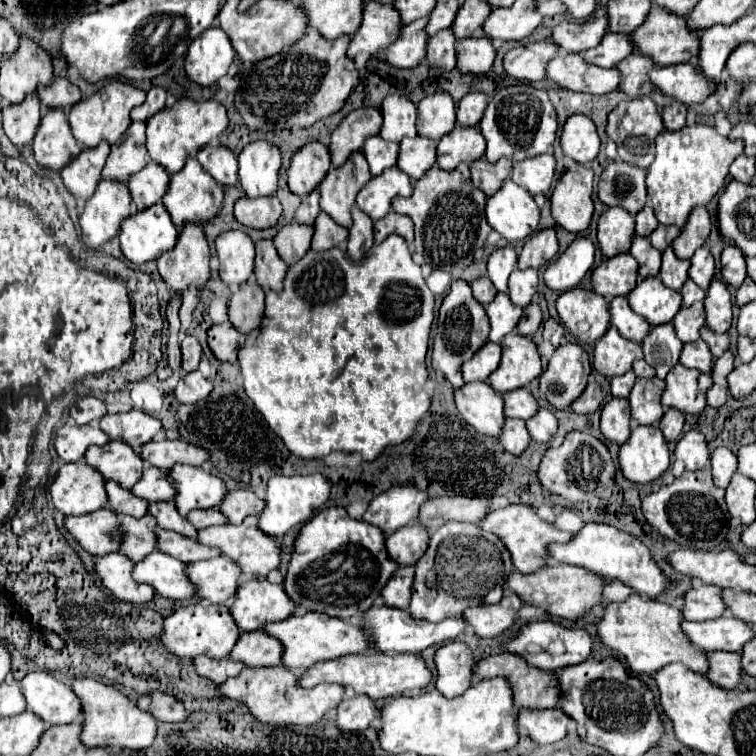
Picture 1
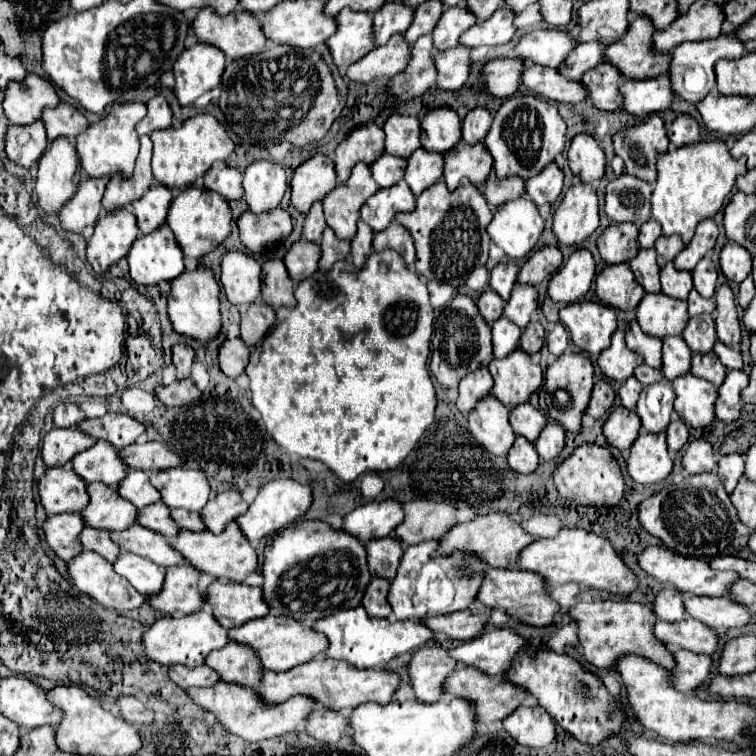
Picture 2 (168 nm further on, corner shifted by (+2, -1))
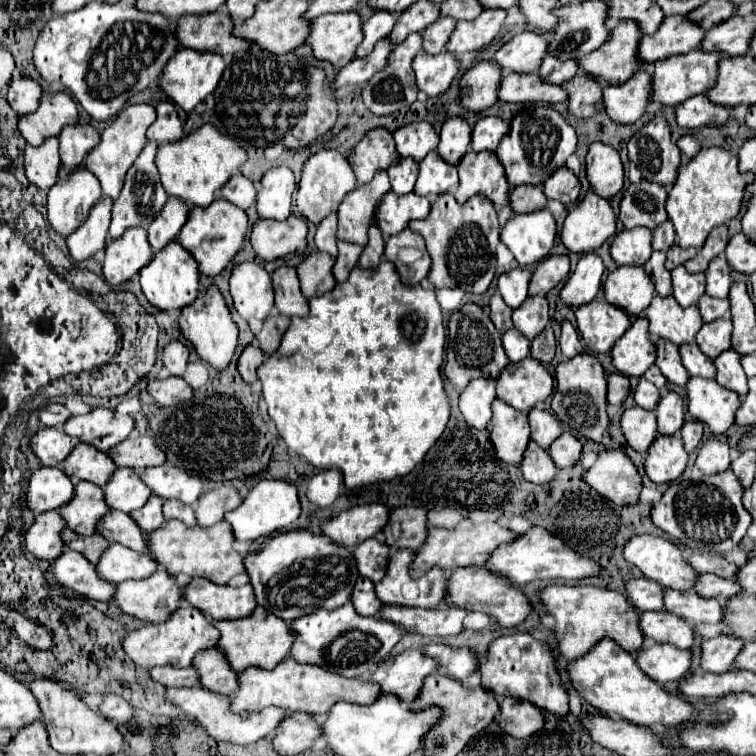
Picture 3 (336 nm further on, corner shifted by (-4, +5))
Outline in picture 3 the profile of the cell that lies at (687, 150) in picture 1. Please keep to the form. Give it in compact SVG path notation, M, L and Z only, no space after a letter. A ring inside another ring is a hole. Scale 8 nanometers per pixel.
M722 147L700 149L700 153L692 161L680 167L678 179L668 193L666 211L676 229L676 243L682 249L686 247L700 249L714 227L728 223L740 213L744 189L752 181L754 175L752 173L742 175L738 171L738 159L732 157L726 149Z

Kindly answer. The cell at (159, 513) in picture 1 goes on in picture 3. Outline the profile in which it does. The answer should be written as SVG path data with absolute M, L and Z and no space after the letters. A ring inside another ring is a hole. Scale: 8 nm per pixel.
M152 495L146 505L134 513L130 513L130 517L136 521L136 525L144 531L150 533L154 529L158 529L164 523L164 515L162 515L162 499Z

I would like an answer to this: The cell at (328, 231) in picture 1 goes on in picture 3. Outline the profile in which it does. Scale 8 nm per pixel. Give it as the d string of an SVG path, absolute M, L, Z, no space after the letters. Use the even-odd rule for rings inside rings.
M338 241L338 259L334 265L334 277L338 283L344 283L350 275L350 271L358 265L358 257L362 253L362 247L356 243L344 243Z

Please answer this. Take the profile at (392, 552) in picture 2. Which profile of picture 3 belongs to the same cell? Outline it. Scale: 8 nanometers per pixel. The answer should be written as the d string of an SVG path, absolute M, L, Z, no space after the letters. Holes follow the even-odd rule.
M366 539L358 547L354 547L354 559L358 561L358 573L372 583L378 583L386 573L386 561L390 555L388 545L380 539Z

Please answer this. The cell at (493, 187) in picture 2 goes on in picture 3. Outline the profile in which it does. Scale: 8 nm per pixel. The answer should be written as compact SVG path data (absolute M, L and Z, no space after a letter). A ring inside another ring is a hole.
M520 185L520 187L514 187L510 189L510 203L512 203L512 209L516 213L532 213L532 211L540 211L546 207L546 195L542 193L542 185Z

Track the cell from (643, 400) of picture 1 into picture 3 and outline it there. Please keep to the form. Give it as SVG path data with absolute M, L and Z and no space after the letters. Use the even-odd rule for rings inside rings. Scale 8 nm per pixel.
M664 391L656 407L656 417L658 417L658 433L674 435L676 431L682 429L684 419L686 419L684 401L676 393Z

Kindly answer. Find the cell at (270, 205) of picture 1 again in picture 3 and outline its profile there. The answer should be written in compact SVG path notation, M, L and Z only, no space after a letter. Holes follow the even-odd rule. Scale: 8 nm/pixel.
M298 217L286 221L260 219L252 227L252 247L264 261L284 259L286 255L302 255L306 251L306 223Z

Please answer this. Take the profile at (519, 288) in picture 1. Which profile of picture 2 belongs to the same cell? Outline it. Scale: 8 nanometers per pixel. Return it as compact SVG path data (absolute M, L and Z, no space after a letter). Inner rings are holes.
M516 283L516 287L512 289L510 299L506 301L504 307L504 315L514 321L518 327L526 327L528 321L534 317L534 311L538 307L538 291L536 287L520 287L520 283Z

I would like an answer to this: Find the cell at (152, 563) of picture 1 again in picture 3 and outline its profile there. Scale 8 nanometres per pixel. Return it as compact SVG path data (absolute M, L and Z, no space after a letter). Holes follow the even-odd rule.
M110 543L110 547L102 553L102 557L96 565L96 573L104 581L118 583L118 581L126 581L126 579L138 581L142 577L150 577L150 573L154 573L156 567L158 567L158 563L150 555L134 553L134 551L126 549L124 545Z

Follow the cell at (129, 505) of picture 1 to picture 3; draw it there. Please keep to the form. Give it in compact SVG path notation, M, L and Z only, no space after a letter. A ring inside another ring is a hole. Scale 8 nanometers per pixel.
M78 481L74 487L74 497L70 503L62 505L60 515L66 521L66 527L78 535L94 535L96 521L108 511L104 493L98 485L90 481Z

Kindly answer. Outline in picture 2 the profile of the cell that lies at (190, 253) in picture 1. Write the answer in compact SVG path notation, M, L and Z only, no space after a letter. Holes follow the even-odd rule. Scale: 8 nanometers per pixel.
M198 265L194 271L186 269L184 275L178 275L176 279L172 279L170 295L168 295L168 315L174 325L174 331L196 337L202 343L208 343L212 337L216 337L222 325L218 295L220 295L220 287L214 279L214 273L204 265Z

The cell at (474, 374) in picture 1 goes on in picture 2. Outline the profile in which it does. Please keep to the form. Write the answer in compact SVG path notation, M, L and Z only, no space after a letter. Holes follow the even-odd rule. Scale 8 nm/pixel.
M480 367L480 371L472 371L472 375L466 375L460 381L460 395L458 395L458 401L456 401L458 409L464 415L468 411L472 411L476 401L492 391L492 385L494 385L494 381L492 381L488 367Z

